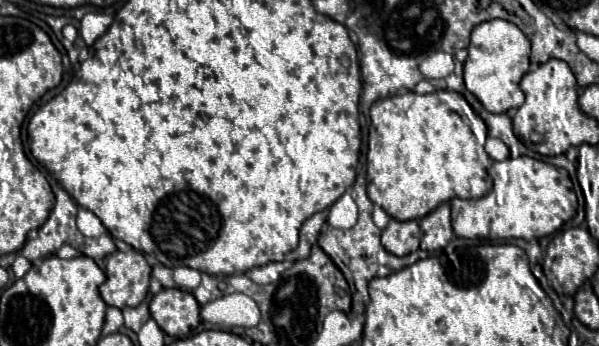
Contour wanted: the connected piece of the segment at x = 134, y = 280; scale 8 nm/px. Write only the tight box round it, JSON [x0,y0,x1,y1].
[100,250,150,308]

